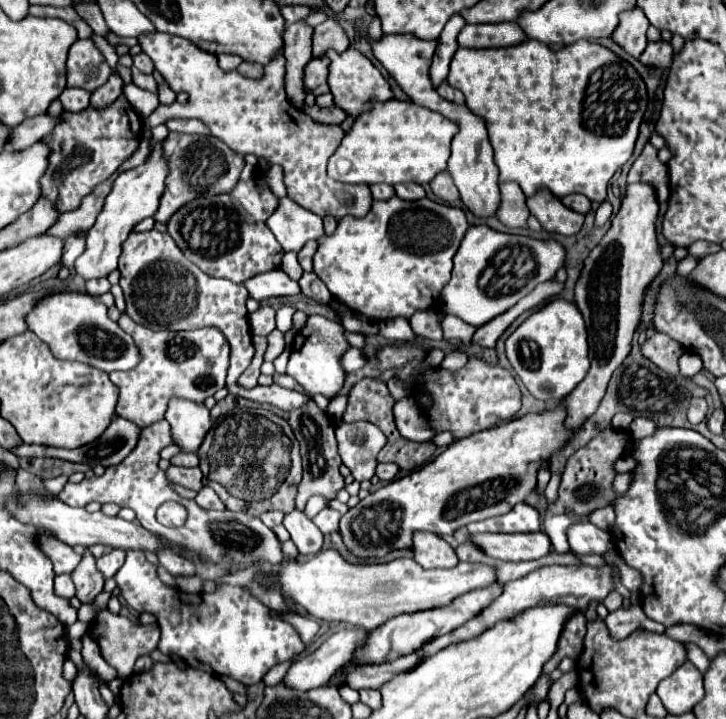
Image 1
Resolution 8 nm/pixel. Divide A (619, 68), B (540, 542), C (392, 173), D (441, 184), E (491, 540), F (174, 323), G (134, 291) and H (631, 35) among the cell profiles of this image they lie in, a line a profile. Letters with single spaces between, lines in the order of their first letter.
A
B E
C
D
F G
H

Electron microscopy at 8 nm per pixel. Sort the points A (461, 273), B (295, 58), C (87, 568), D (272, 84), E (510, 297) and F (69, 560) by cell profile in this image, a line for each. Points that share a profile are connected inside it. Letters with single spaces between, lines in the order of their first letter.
A E
B
C
D
F

